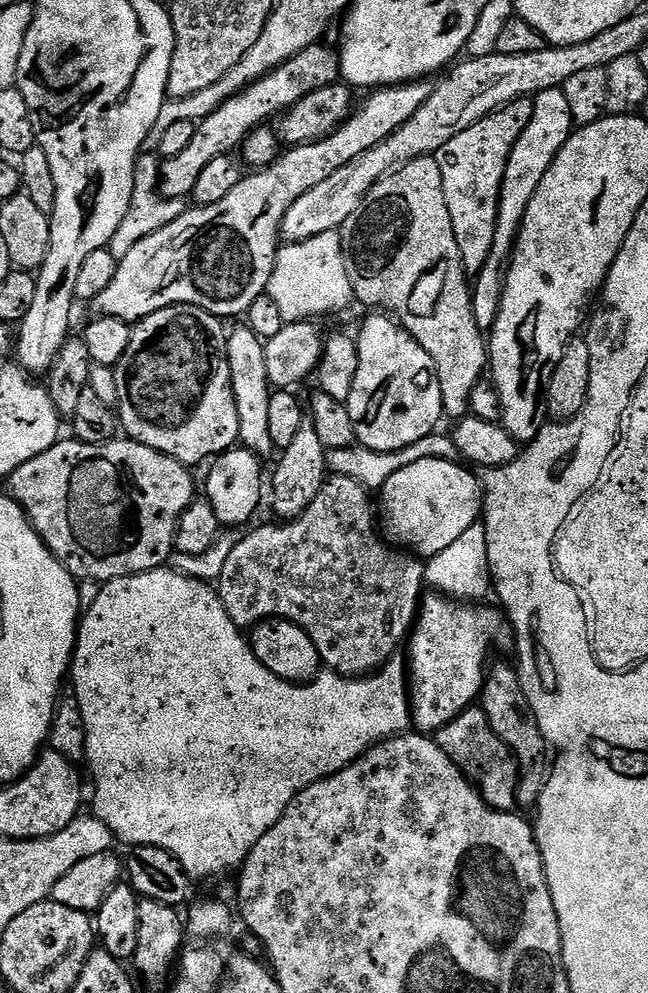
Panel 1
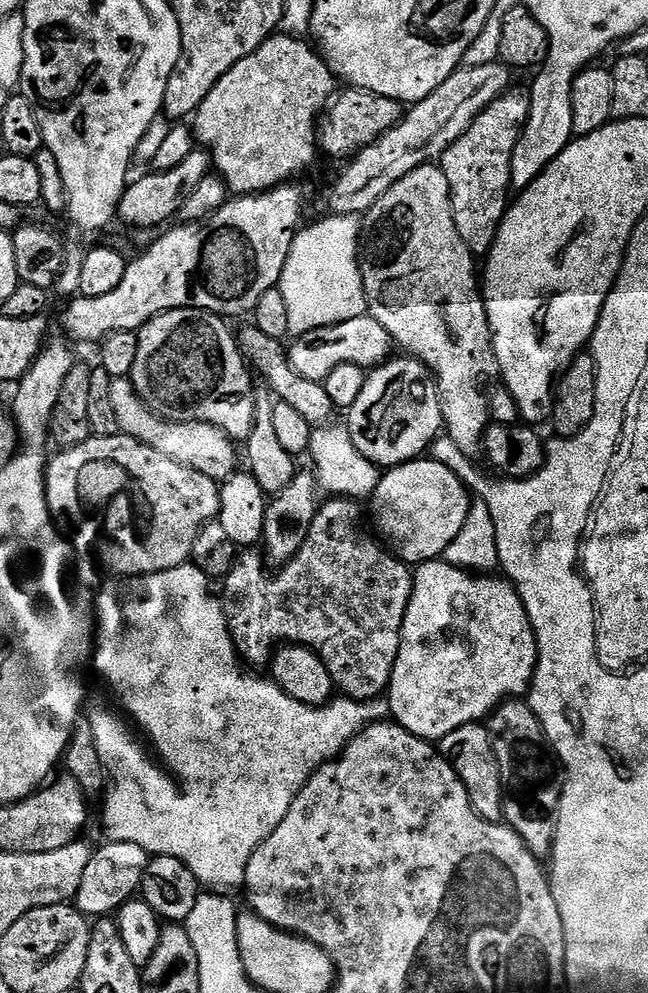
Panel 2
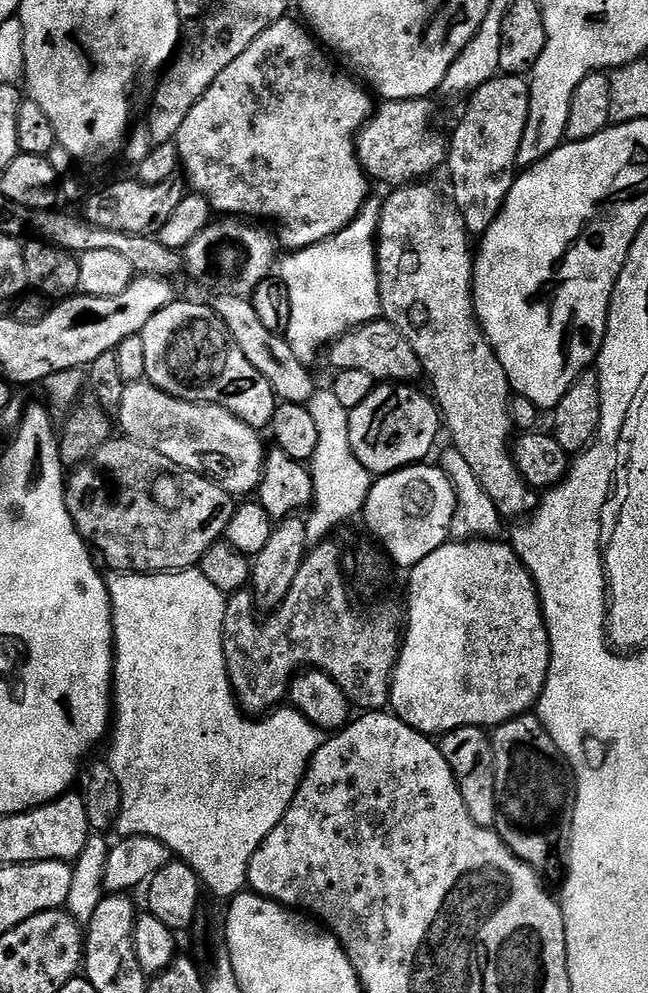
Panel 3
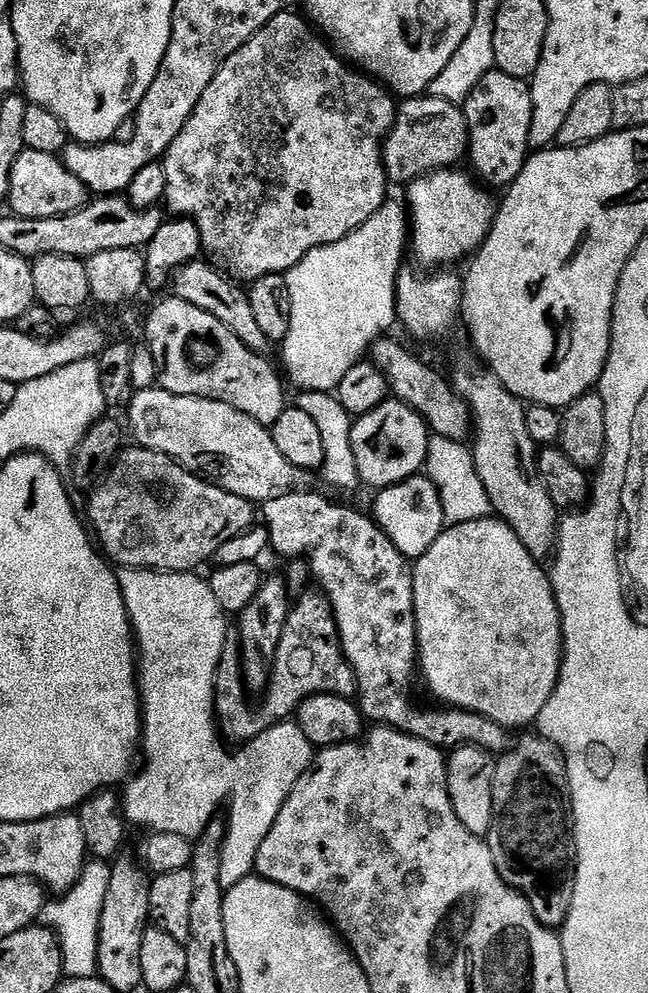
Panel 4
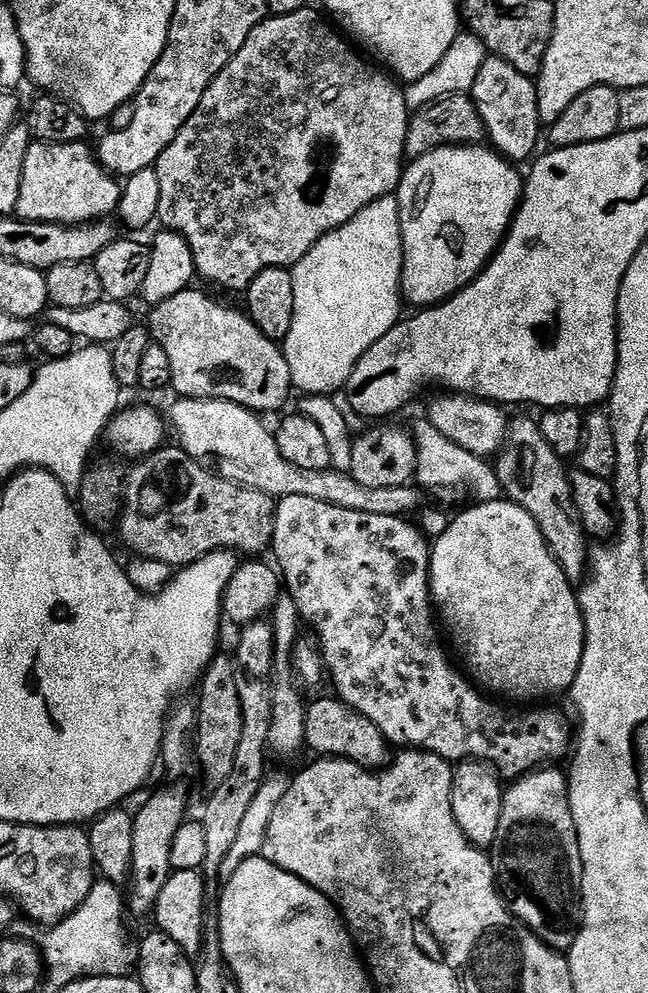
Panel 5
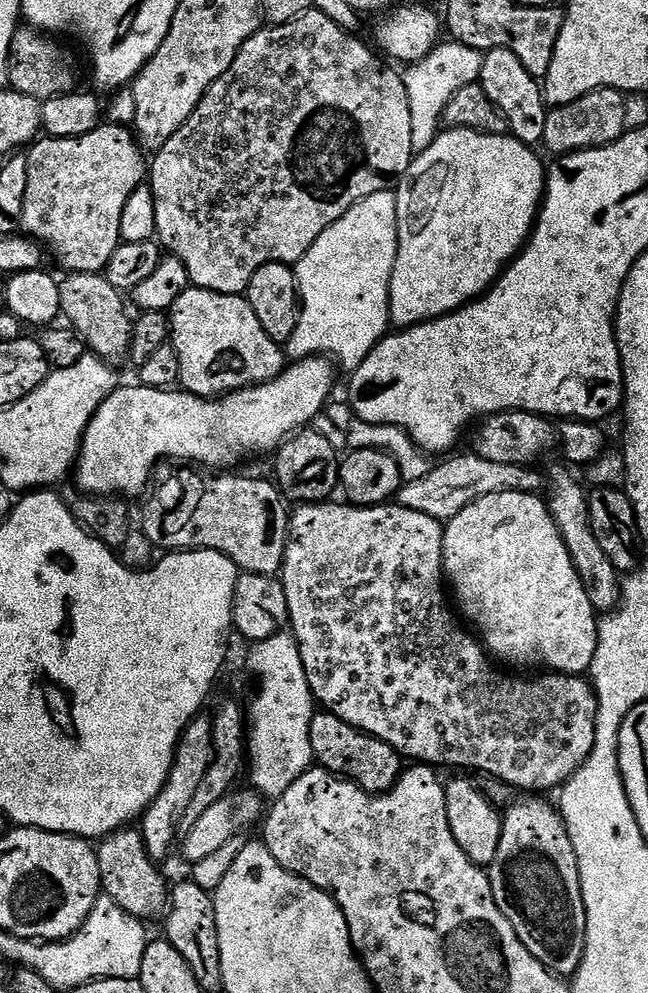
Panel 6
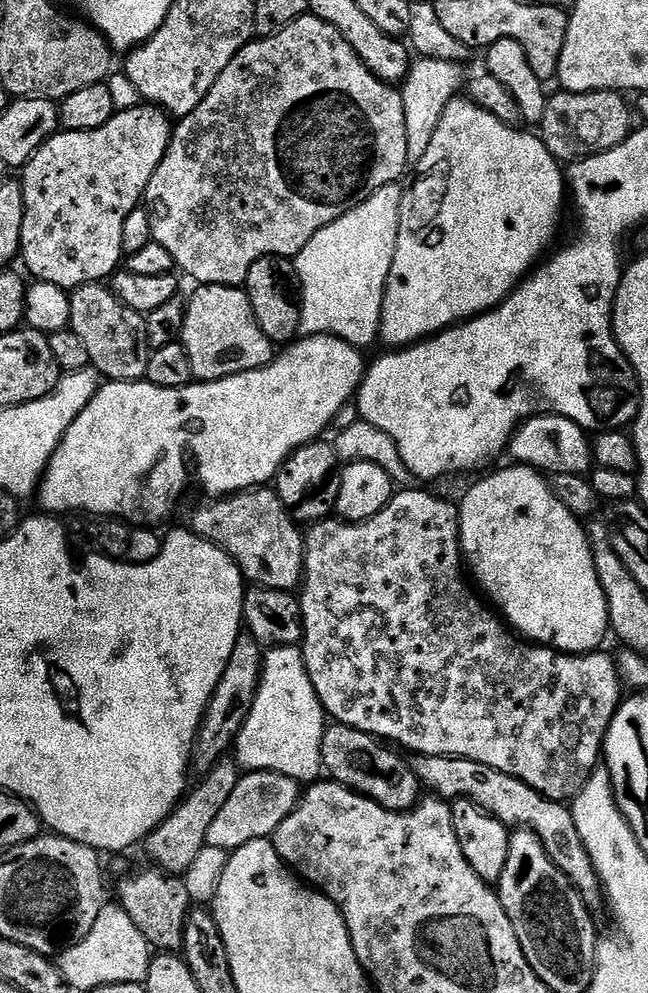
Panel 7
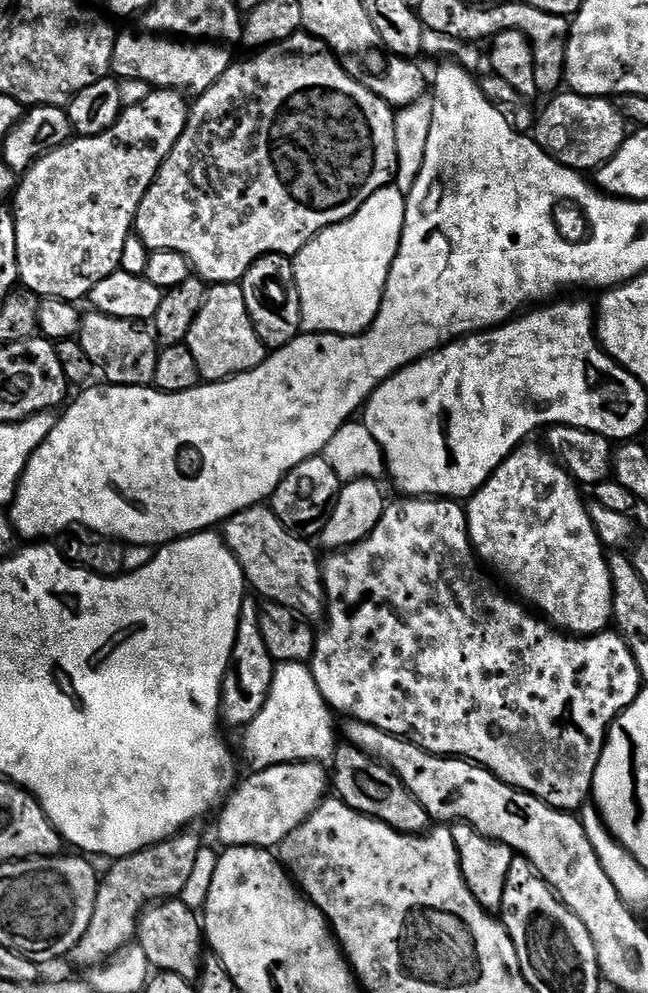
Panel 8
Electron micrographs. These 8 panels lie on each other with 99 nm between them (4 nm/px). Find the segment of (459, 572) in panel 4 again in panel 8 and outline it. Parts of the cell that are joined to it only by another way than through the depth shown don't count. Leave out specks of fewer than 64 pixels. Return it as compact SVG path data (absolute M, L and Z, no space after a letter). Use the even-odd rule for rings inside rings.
M525 443L506 457L495 474L467 501L468 536L477 557L483 563L485 560L506 583L512 584L511 591L525 605L536 607L535 611L546 618L549 625L577 638L596 636L614 620L614 572L610 560L604 557L604 543L598 538L588 513L589 505L580 497L581 489L576 480L569 476L563 464L542 448L540 452L539 446L532 443ZM532 484L540 484L540 496L544 496L544 500L536 500L536 488L532 488Z

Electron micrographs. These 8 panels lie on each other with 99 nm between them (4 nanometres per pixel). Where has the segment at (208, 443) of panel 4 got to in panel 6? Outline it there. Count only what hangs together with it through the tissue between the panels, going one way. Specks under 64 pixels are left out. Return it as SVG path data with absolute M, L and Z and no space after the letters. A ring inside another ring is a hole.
M476 452L455 456L443 459L446 461L442 464L433 465L431 471L422 478L401 485L396 495L397 503L406 509L418 510L419 513L429 514L435 520L447 522L456 517L470 502L485 497L486 494L524 492L535 495L545 489L545 475L536 471L536 468L522 464L492 462Z

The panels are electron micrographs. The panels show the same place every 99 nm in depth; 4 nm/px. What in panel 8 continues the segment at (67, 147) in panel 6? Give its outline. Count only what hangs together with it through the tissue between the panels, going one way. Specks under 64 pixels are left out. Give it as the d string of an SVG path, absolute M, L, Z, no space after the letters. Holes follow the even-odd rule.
M152 90L142 102L130 104L120 113L118 122L114 122L114 126L110 126L110 130L106 130L97 136L76 136L68 141L68 143L56 148L52 152L48 152L42 159L37 160L27 172L23 173L22 179L19 181L18 187L14 193L14 215L16 218L16 233L18 234L18 270L20 271L20 284L27 291L35 292L41 298L51 298L53 300L66 300L69 302L80 302L80 299L91 297L94 286L98 286L98 282L102 282L102 278L106 278L110 274L120 271L120 263L122 262L122 250L126 246L128 237L133 235L136 215L142 206L142 198L146 198L146 194L150 190L150 186L160 174L160 167L166 162L166 158L174 150L174 146L178 142L178 138L182 134L182 130L186 130L188 125L188 114L190 104L181 93L171 90Z

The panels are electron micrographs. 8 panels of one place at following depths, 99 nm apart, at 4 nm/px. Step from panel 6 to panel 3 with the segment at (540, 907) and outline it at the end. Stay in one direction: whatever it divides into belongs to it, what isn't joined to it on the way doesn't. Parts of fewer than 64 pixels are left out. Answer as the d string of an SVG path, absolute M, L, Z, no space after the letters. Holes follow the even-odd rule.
M539 715L510 718L510 722L502 722L491 729L490 735L496 767L494 830L502 842L506 842L508 849L541 877L559 877L562 872L562 849L566 844L566 821L570 816L570 797L574 792L570 769Z

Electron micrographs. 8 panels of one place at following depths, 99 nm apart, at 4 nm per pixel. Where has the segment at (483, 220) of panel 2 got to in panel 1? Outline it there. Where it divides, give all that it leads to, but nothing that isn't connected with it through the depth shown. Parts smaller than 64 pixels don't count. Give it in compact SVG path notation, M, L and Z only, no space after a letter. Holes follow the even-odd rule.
M515 100L492 112L486 118L474 122L462 134L454 134L446 146L434 153L438 170L442 170L442 190L446 206L450 210L450 222L454 222L454 238L469 273L479 272L490 254L494 242L498 202L502 178L506 174L506 162L514 142L522 138L522 130L530 126L534 114L532 100Z

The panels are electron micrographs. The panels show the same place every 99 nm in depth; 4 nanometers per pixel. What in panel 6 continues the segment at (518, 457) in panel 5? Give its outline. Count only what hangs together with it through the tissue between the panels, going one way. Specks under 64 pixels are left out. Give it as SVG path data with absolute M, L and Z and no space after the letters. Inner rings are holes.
M564 468L547 470L546 480L550 487L546 492L546 503L566 542L566 550L570 550L570 558L578 570L582 586L586 586L586 594L590 598L593 608L597 613L607 614L613 611L622 599L622 580L616 567L610 562L610 558L606 558L602 546L598 546L598 538L594 538L594 530L590 526L588 492L585 489L580 489L581 481L579 479L576 481L567 472L569 469Z

